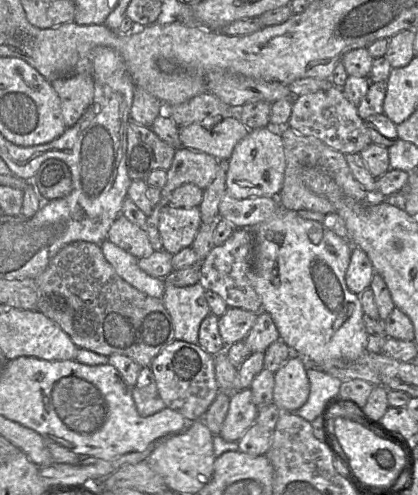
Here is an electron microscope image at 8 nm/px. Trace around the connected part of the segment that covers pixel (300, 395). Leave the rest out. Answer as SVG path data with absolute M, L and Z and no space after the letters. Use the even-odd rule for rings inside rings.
M293 354L274 373L273 403L282 412L296 412L307 402L310 393L309 365L305 359Z

